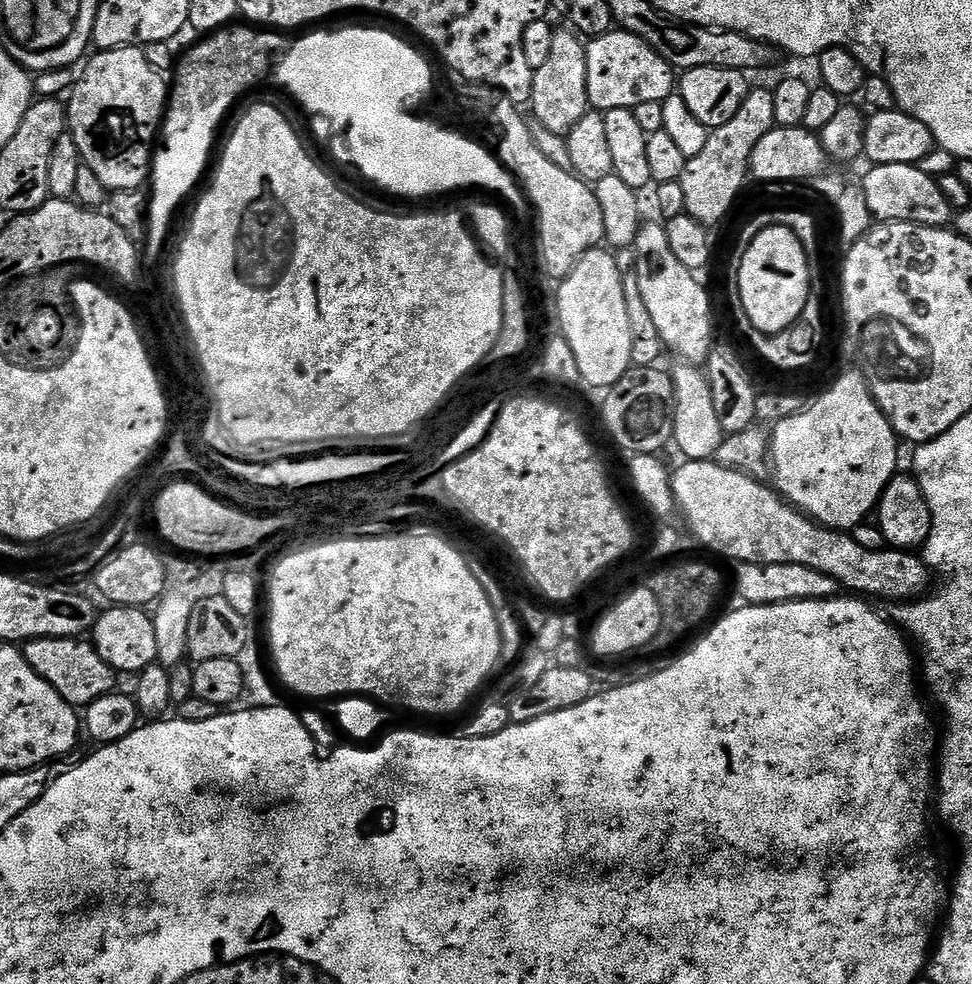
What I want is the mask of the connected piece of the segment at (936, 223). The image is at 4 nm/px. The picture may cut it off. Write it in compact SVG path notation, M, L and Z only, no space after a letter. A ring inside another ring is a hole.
M877 164L867 169L862 180L871 219L876 222L895 222L901 220L907 224L921 224L931 228L943 228L953 219L954 207L948 201L946 193L940 189L941 181L937 177L926 174L915 164Z

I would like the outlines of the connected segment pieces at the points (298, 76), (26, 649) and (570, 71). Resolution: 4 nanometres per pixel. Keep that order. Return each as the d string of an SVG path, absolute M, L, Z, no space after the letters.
M380 28L312 32L302 37L277 62L276 80L288 88L289 94L301 104L301 109L316 108L316 113L332 116L332 124L336 124L336 128L340 128L340 124L348 124L348 144L352 144L352 152L356 152L356 160L360 160L355 171L361 177L367 172L372 172L372 176L384 176L384 184L388 184L388 180L404 180L404 184L388 184L388 194L393 197L419 198L424 192L436 192L436 188L448 188L452 192L452 184L492 184L492 188L500 188L500 192L510 198L513 210L525 203L526 197L512 173L475 139L460 140L460 136L448 136L448 132L440 132L440 128L420 124L420 120L412 120L412 116L408 116L408 108L404 108L404 104L408 104L408 100L412 100L412 104L420 104L420 96L432 91L424 60L420 60L412 48L404 48L404 38L399 35L383 32Z
M42 638L41 640L29 640L22 648L26 662L37 674L62 698L73 706L87 706L102 698L107 692L117 687L118 673L98 654L98 650L84 638Z
M554 31L554 42L546 63L538 66L532 73L532 98L530 109L535 123L546 126L546 130L554 130L567 134L571 128L590 111L586 94L586 44L575 31Z

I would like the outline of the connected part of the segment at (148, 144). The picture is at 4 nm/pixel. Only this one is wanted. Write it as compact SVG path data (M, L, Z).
M143 47L105 48L95 54L92 61L89 59L83 65L84 73L79 73L67 97L67 131L78 146L83 167L98 174L102 186L112 192L143 189L150 180L154 145L162 128L169 85L146 62Z

